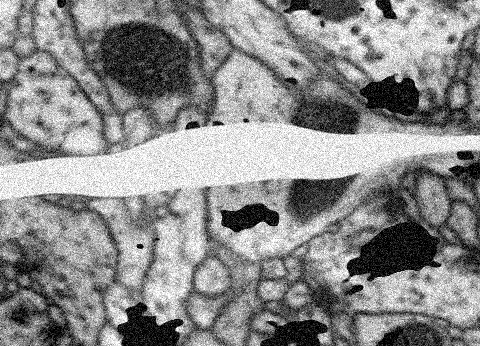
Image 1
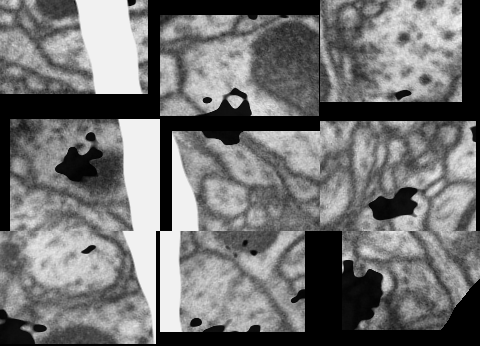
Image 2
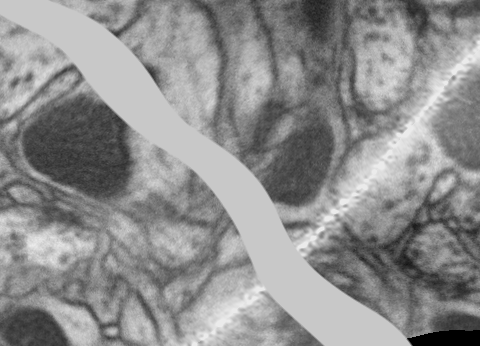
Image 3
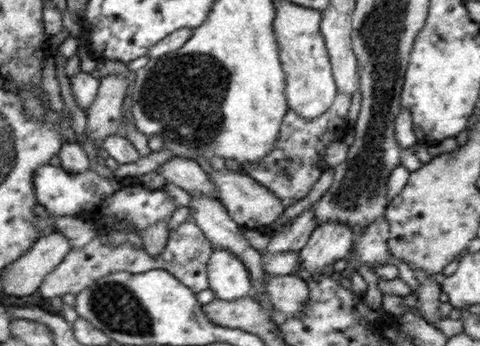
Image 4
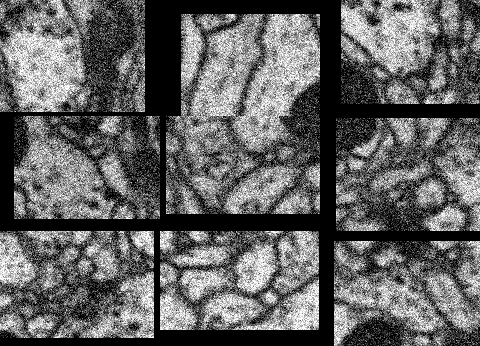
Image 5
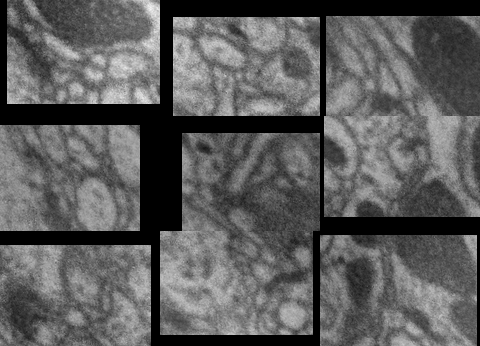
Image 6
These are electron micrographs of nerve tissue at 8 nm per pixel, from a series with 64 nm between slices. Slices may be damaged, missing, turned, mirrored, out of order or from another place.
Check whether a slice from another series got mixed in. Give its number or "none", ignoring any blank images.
6

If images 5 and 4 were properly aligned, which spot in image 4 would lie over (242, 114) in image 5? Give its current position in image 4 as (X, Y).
(280, 89)

